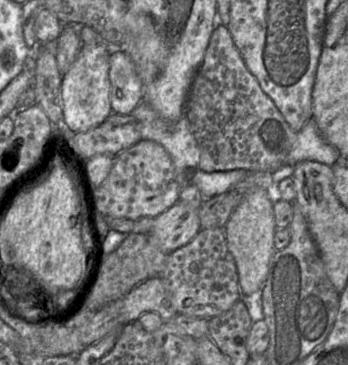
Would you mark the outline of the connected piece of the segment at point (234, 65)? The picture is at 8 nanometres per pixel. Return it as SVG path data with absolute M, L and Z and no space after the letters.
M217 24L203 61L195 74L185 107L185 116L200 149L200 168L205 172L245 169L275 172L285 163L296 139L273 101L263 92L246 66L226 26Z

